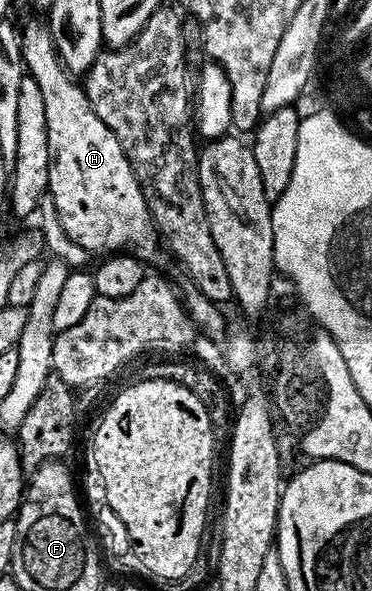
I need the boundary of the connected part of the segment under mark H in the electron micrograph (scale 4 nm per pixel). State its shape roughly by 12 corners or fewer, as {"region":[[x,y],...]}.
{"region":[[46,24],[21,29],[49,131],[47,193],[88,254],[155,257],[117,135]]}

